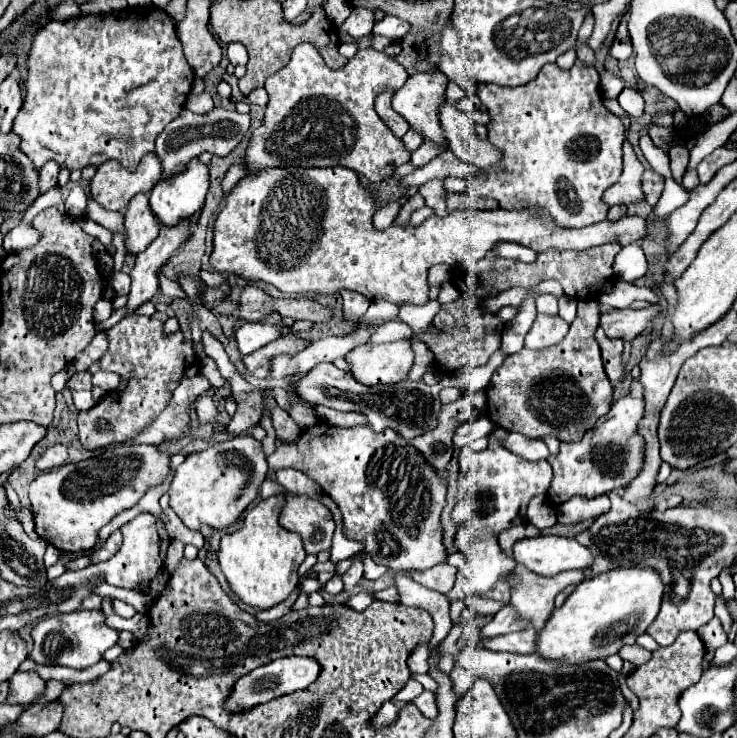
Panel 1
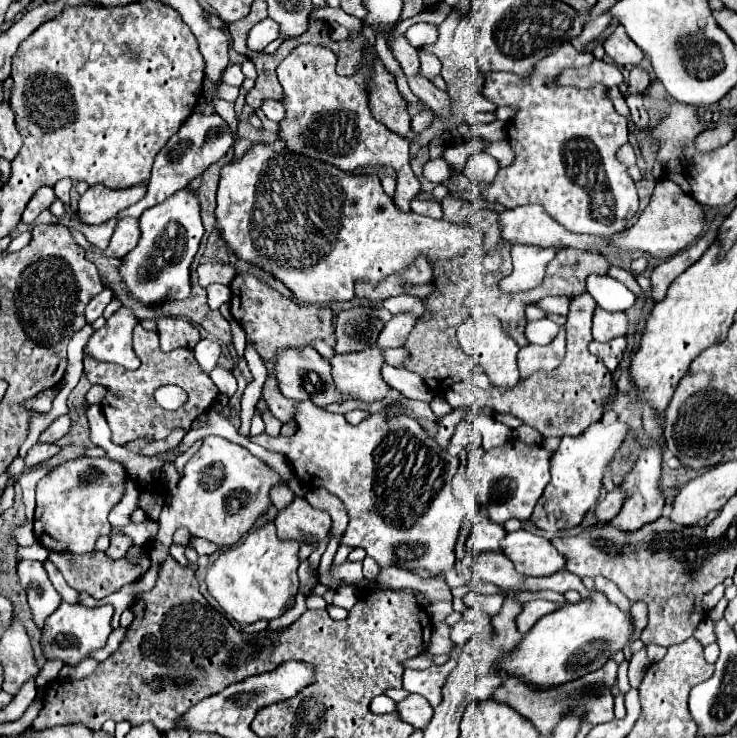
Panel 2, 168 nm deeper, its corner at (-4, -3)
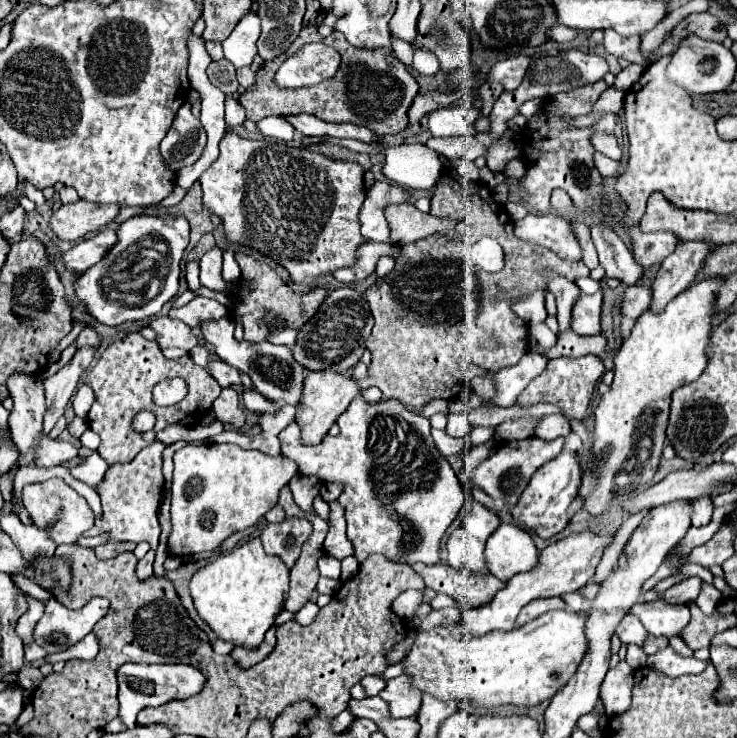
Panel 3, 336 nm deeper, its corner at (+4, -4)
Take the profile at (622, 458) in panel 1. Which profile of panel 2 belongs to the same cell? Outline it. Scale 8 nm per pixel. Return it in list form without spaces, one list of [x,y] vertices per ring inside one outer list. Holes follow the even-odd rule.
[[[616,419],[610,425],[598,421],[578,437],[564,437],[552,457],[552,467],[550,467],[552,479],[546,485],[530,517],[532,525],[542,531],[562,531],[580,525],[584,515],[596,505],[600,497],[600,485],[602,485],[606,465],[610,465],[626,433],[628,433],[628,425]]]

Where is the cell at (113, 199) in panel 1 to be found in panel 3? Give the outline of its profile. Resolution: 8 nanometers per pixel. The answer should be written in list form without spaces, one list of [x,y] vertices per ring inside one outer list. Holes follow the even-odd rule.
[[[78,200],[74,204],[62,204],[58,212],[52,214],[50,226],[62,240],[78,240],[88,232],[96,232],[108,222],[112,222],[118,212],[120,204],[96,204]]]

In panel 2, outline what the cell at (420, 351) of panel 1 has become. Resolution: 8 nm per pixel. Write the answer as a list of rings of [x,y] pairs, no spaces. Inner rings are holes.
[[[403,347],[382,348],[384,361],[394,367],[404,367],[404,361],[408,358],[408,353]]]

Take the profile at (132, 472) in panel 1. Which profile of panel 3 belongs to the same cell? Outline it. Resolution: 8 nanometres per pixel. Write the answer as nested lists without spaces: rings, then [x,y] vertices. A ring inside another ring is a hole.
[[[50,478],[46,482],[28,484],[22,494],[24,508],[28,510],[32,522],[38,528],[44,528],[56,544],[76,544],[76,540],[94,526],[94,514],[88,506],[86,498],[80,496],[74,488],[70,488],[62,478]]]

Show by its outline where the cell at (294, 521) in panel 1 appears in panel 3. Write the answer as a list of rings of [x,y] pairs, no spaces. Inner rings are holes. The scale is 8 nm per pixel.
[[[286,518],[280,524],[266,524],[260,534],[266,554],[280,556],[292,568],[300,556],[302,544],[312,534],[312,524],[306,518]]]

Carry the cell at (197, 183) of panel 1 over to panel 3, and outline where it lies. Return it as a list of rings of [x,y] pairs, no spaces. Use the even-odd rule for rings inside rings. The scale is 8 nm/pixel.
[[[134,216],[116,230],[116,246],[76,282],[76,294],[88,312],[106,326],[154,316],[178,294],[180,260],[190,242],[190,224],[184,216]]]

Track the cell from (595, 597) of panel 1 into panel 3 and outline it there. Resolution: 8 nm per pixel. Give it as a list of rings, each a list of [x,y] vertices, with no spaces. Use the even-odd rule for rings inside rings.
[[[550,610],[522,628],[514,628],[510,632],[492,632],[480,638],[468,638],[468,634],[464,634],[462,622],[428,632],[420,630],[412,650],[404,658],[406,674],[412,676],[416,688],[434,694],[440,700],[460,700],[464,704],[476,704],[484,708],[494,708],[500,704],[536,706],[562,690],[584,660],[588,652],[586,620],[586,612],[572,614],[568,610]]]

